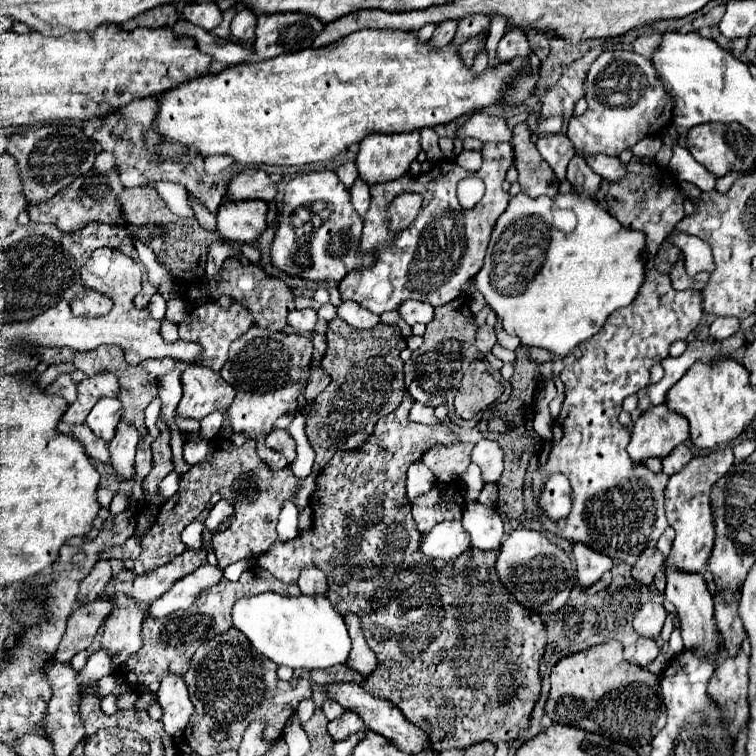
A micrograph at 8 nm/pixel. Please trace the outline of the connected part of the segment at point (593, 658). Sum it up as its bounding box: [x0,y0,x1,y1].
[545,641,667,747]

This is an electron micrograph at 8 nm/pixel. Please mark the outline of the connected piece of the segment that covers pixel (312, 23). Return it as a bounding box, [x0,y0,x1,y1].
[255,13,325,59]

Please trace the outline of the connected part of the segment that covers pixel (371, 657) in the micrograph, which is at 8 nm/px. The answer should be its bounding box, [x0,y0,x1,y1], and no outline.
[345,613,377,679]

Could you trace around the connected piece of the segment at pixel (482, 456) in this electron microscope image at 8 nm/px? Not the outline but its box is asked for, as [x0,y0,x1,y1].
[471,439,503,485]

